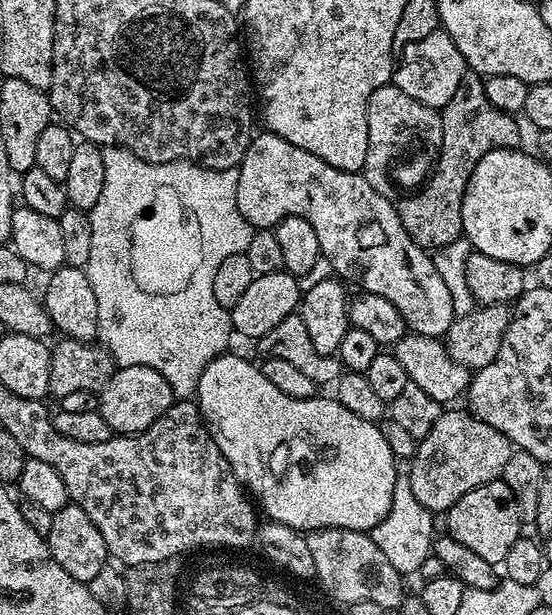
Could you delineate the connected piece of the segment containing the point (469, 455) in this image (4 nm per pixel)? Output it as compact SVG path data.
M443 409L440 420L432 424L432 432L417 443L412 461L409 463L408 477L413 495L424 508L431 512L445 512L460 500L472 488L480 488L480 484L488 484L501 479L504 464L508 464L508 456L512 449L510 441L492 424L484 424L484 420L470 413L469 409Z

